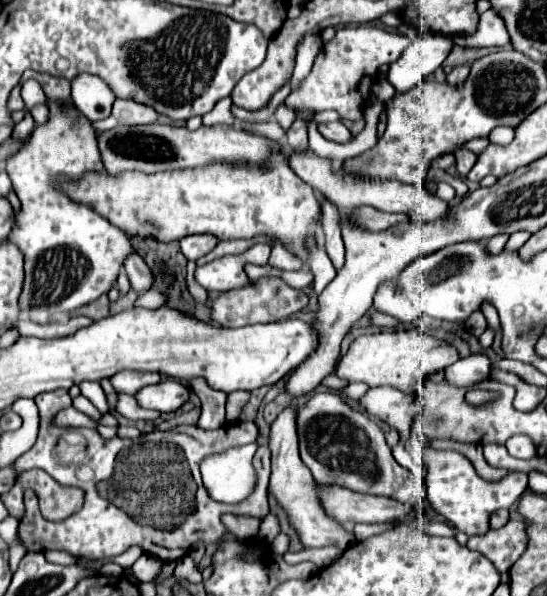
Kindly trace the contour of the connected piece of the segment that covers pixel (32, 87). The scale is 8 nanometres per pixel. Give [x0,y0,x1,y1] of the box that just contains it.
[21,80,47,108]

